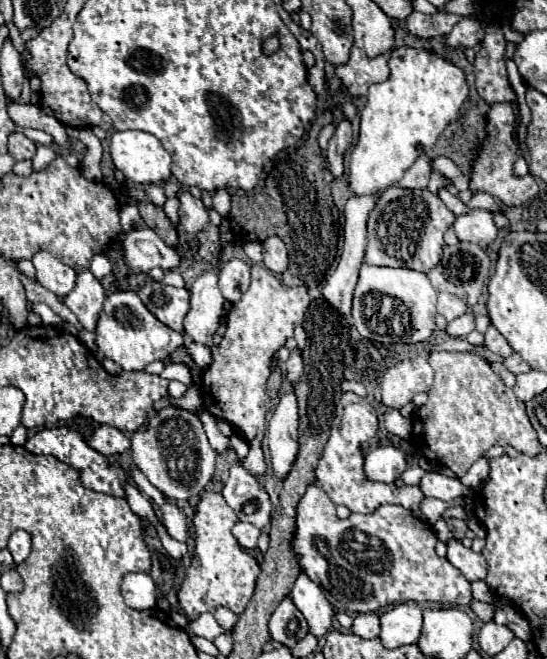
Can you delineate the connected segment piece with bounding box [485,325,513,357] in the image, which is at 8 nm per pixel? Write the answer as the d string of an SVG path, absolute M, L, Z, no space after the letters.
M489 325L487 333L485 333L485 345L487 345L493 353L497 353L497 355L501 355L501 357L509 357L509 355L513 353L513 349L511 349L509 343L507 343L507 339L505 339L493 325Z

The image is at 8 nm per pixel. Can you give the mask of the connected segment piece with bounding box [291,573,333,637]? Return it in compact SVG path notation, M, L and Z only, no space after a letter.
M301 573L295 581L295 587L291 591L291 599L295 601L297 609L305 615L309 623L309 633L315 637L323 637L331 629L333 619L333 607L325 599L321 587L313 583L305 573Z

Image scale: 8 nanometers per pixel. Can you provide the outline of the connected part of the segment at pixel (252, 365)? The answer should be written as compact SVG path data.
M253 265L251 285L231 307L223 341L221 345L213 347L213 363L203 375L201 393L205 407L213 417L225 419L241 431L243 439L249 443L249 455L243 461L243 467L253 475L261 475L267 469L261 439L265 435L265 413L269 409L265 383L271 373L271 357L285 345L287 337L293 337L293 329L303 325L307 307L309 295L305 287L283 287L267 267Z

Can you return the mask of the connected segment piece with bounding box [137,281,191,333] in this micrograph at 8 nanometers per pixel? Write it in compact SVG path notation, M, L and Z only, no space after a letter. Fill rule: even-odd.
M151 281L151 283L143 285L137 291L137 295L161 323L171 327L173 331L183 333L183 319L191 309L187 289L177 289L177 287L169 287L165 283Z

